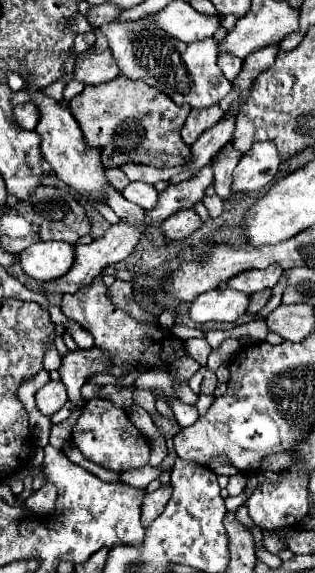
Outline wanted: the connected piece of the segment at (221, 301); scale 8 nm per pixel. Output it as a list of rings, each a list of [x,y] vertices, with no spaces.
[[[218,287],[198,295],[190,305],[190,319],[194,323],[206,321],[238,321],[248,309],[250,295],[228,287]]]

